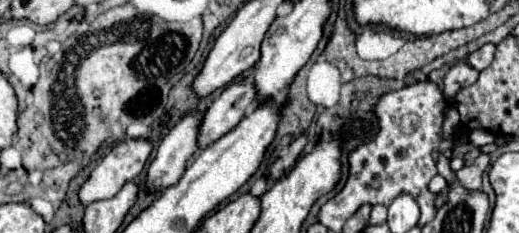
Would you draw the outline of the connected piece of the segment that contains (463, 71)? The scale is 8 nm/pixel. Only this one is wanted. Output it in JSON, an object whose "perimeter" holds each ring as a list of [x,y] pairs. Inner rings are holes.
{"perimeter":[[[456,63],[444,77],[444,97],[452,99],[460,89],[472,85],[478,79],[478,71],[468,67],[468,63]]]}

